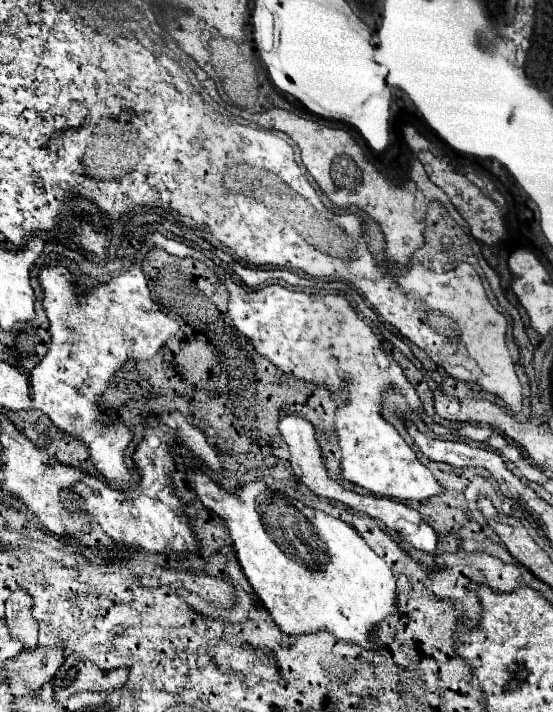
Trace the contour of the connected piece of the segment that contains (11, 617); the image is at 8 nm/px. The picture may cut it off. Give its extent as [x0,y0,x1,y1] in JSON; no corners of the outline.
[6,589,38,649]

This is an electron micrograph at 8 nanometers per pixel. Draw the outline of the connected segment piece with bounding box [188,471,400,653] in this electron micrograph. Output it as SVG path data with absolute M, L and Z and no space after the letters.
M188 471L188 481L198 493L200 501L218 517L228 521L228 533L236 545L242 571L280 631L292 637L314 631L330 631L340 641L366 647L372 653L380 653L374 631L378 629L380 621L400 613L396 603L396 579L384 559L378 557L348 523L306 507L302 501L286 501L284 495L268 491L262 481L248 483L236 493L224 491L200 471Z

